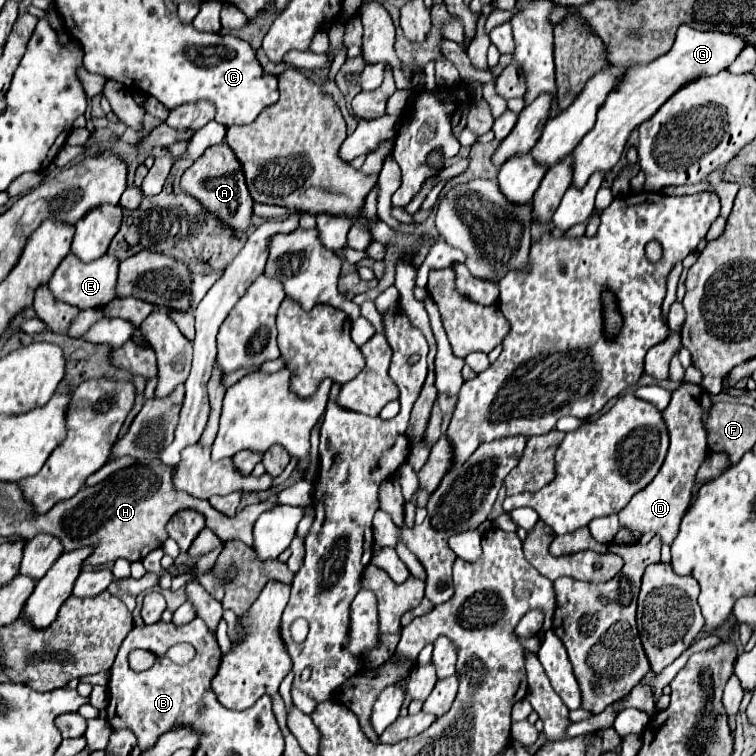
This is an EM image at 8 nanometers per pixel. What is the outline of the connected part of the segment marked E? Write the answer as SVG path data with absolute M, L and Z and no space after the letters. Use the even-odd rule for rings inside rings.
M69 253L63 263L57 267L57 271L53 273L51 281L49 281L49 289L55 295L57 301L69 303L69 305L77 305L81 309L89 309L89 307L105 307L111 299L115 299L115 281L117 281L117 265L119 261L103 255L97 261L91 263L83 263L81 259L77 259L73 253Z

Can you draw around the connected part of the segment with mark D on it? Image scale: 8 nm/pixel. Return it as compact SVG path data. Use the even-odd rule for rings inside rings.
M683 383L679 389L671 393L671 401L667 409L663 409L663 421L669 431L669 451L665 457L663 467L659 469L657 477L649 487L641 489L629 505L619 513L621 527L627 527L631 531L643 533L655 533L663 539L663 543L671 545L677 531L681 517L689 509L693 487L695 487L695 473L703 459L707 457L707 435L705 435L705 423L703 415L709 413L713 407L711 395L705 393L703 387L695 383Z

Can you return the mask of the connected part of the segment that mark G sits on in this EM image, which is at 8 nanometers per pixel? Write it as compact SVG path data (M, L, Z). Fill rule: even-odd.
M681 25L677 29L675 43L671 51L657 57L655 61L647 65L639 65L629 69L621 83L611 91L607 101L597 111L597 123L595 127L583 137L583 141L573 151L573 187L581 189L585 187L587 179L595 171L607 173L621 157L627 137L645 119L649 119L679 87L689 83L691 79L699 75L715 75L721 69L727 69L739 51L745 47L745 41L735 35L725 35L717 31L697 31L689 25Z

